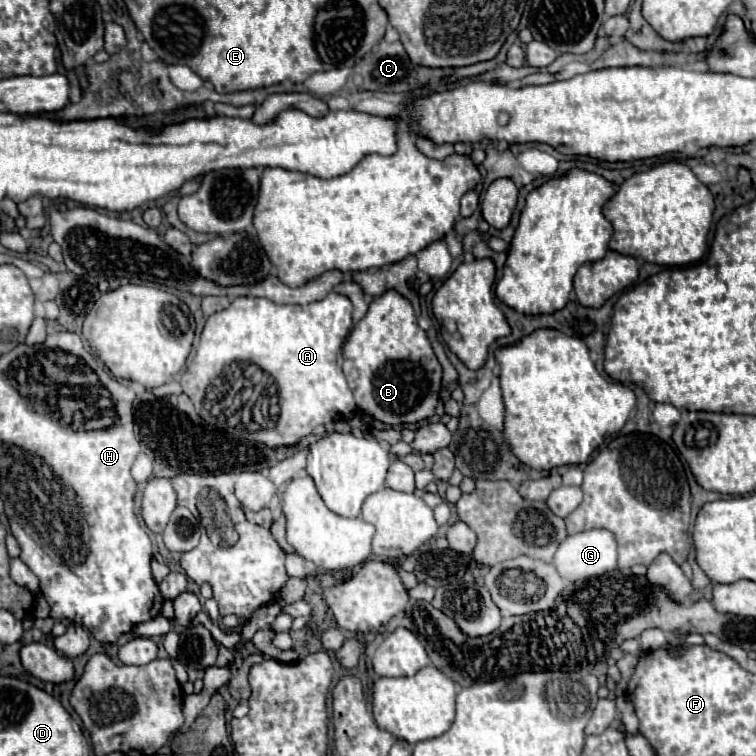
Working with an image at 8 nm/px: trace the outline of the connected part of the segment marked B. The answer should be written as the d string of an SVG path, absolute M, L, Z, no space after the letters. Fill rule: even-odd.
M394 290L374 298L366 316L352 328L344 344L344 374L348 386L354 392L356 406L384 424L406 426L434 416L440 394L440 382L442 382L442 366L436 354L432 352L426 332L420 330L416 324L416 314L412 310L412 304Z

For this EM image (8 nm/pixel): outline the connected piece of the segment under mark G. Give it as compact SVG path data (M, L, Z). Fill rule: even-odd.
M608 530L568 536L556 550L554 566L566 580L588 580L616 570L616 542Z

